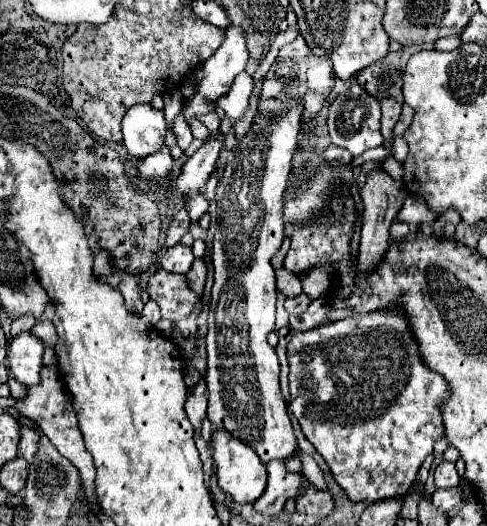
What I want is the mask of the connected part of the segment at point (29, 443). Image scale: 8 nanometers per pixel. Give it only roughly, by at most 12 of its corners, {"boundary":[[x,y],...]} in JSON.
{"boundary":[[20,427],[20,455],[32,463],[38,451],[38,435]]}

